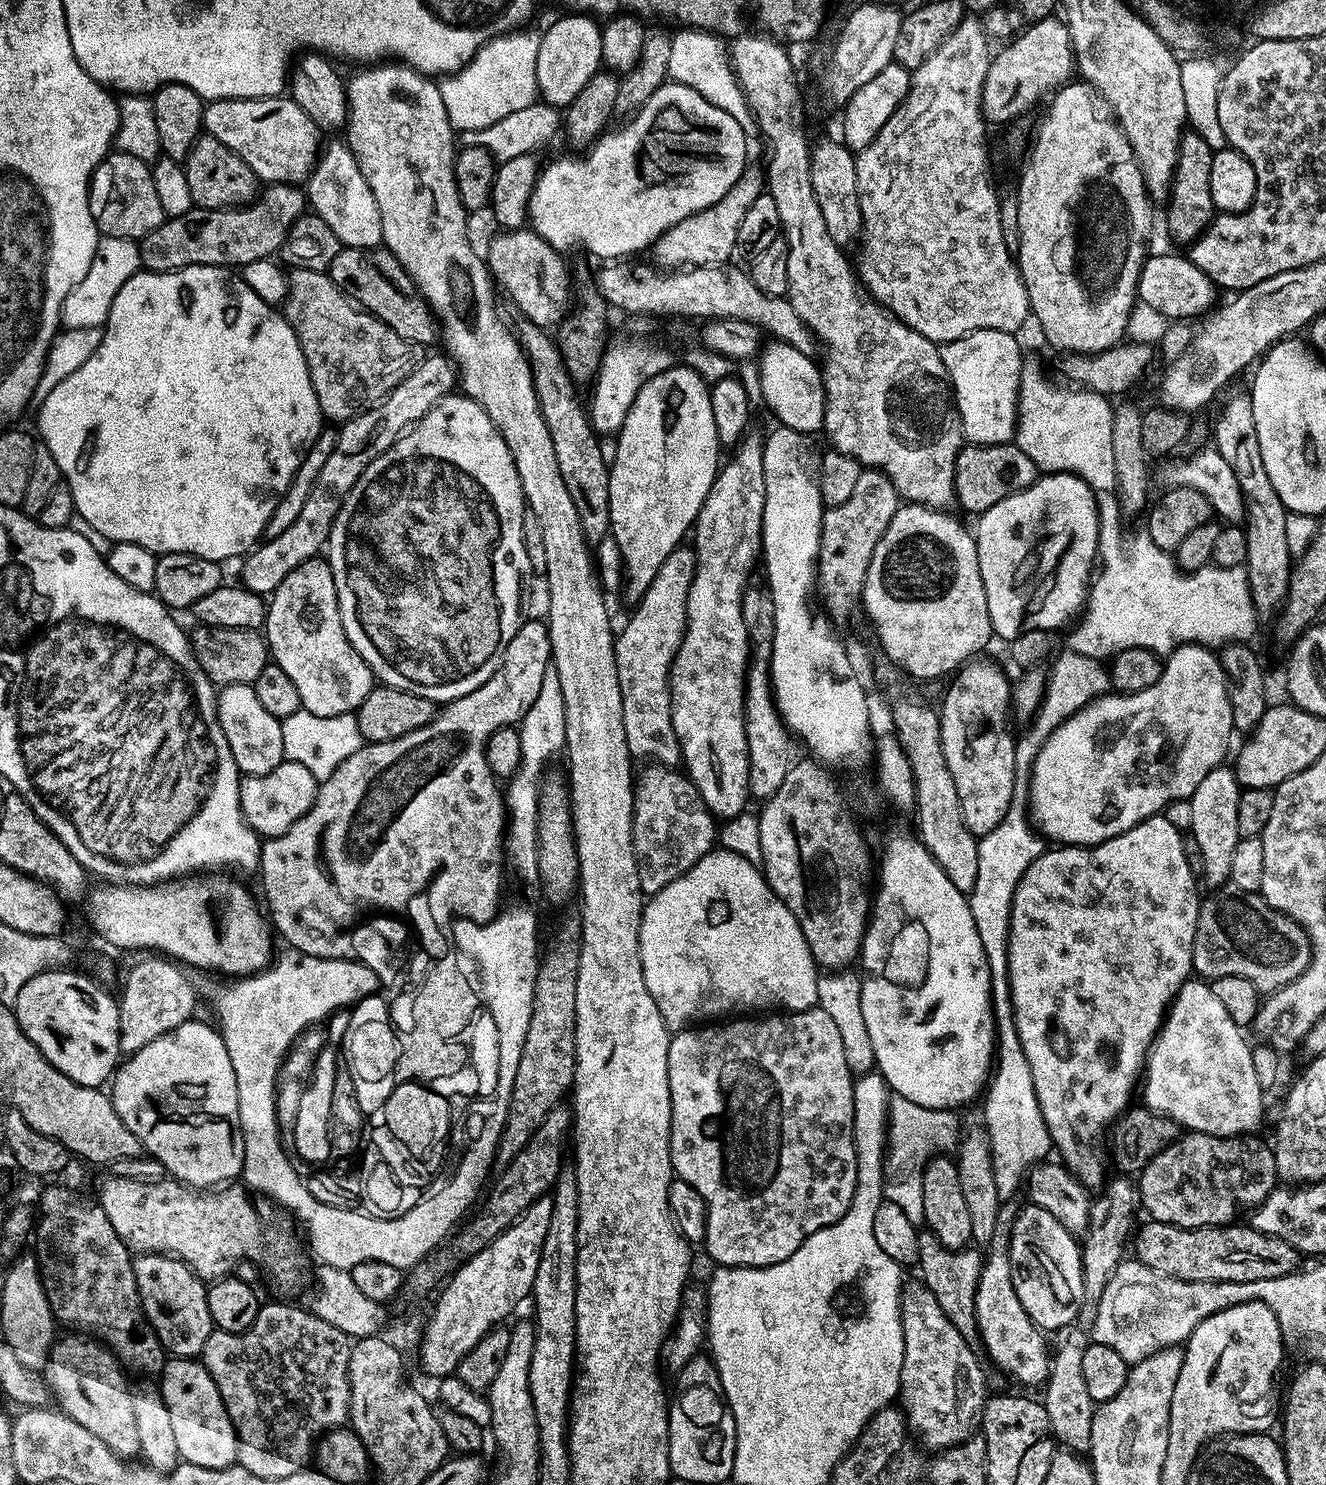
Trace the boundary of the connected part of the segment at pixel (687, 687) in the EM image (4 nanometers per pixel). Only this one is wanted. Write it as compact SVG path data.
M755 430L749 431L739 444L731 449L732 457L723 461L722 467L716 473L714 482L710 486L710 494L706 494L702 510L698 514L694 525L694 551L696 553L696 569L694 578L690 582L690 594L686 598L686 626L684 627L684 637L676 651L676 657L672 663L672 669L668 675L668 685L670 686L670 706L672 707L672 721L674 722L674 734L680 743L680 759L683 771L689 780L698 790L700 797L706 802L706 806L712 812L713 817L727 822L732 817L739 815L749 807L750 793L748 791L748 779L750 778L750 762L748 761L748 743L746 742L746 726L744 725L744 697L746 695L746 677L750 667L750 641L748 638L748 627L744 621L744 589L749 587L750 580L748 575L752 572L752 567L757 567L758 561L762 556L762 518L764 517L764 507L766 506L766 474L762 466L764 457L764 436L756 433Z

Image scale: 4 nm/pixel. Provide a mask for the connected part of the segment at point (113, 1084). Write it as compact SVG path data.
M196 1018L188 1019L172 1032L154 1038L146 1046L142 1046L138 1051L131 1053L117 1067L110 1081L110 1095L118 1118L122 1118L122 1122L126 1122L126 1126L130 1126L130 1130L134 1130L134 1134L142 1142L145 1153L149 1157L152 1155L164 1168L172 1168L171 1175L175 1179L200 1190L212 1190L217 1186L224 1186L235 1181L232 1179L237 1179L241 1175L243 1170L243 1136L240 1129L240 1115L238 1114L238 1082L234 1078L234 1066L230 1066L230 1054L226 1054L224 1038L213 1025L211 1028L208 1024L199 1024L197 1020Z

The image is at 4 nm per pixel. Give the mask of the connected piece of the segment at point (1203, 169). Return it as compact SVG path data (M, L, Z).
M1193 130L1180 137L1176 173L1172 179L1172 190L1168 193L1168 232L1183 246L1190 246L1208 229L1217 215L1214 198L1210 198L1210 162L1213 151Z

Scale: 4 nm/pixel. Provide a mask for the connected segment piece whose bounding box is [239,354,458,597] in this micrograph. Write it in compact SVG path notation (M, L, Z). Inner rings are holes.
M447 355L428 356L413 367L412 373L394 390L385 396L379 404L359 412L352 420L343 421L336 434L336 445L330 450L330 458L322 470L318 470L318 478L302 505L298 518L278 538L257 543L251 552L243 557L244 569L240 572L239 583L250 591L267 597L276 591L277 586L302 562L317 559L325 551L328 535L334 526L334 518L342 506L344 499L350 494L354 482L362 478L366 466L378 458L395 440L399 440L413 424L419 422L432 407L442 398L453 395L458 384L458 373L455 364Z

